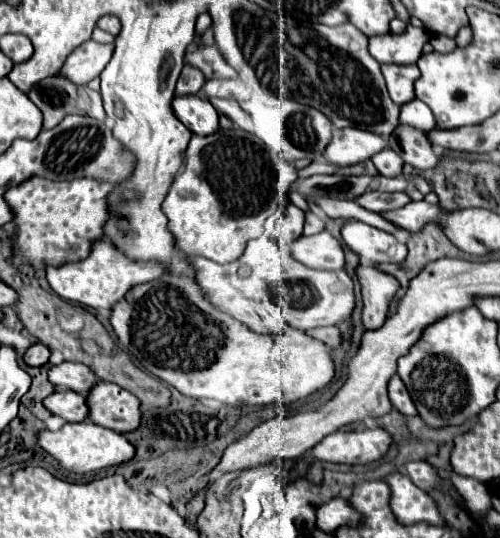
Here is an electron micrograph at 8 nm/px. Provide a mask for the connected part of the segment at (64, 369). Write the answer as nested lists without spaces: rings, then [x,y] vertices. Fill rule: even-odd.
[[[61,363],[49,369],[49,381],[55,387],[75,389],[77,393],[87,395],[99,381],[99,377],[83,363]]]

